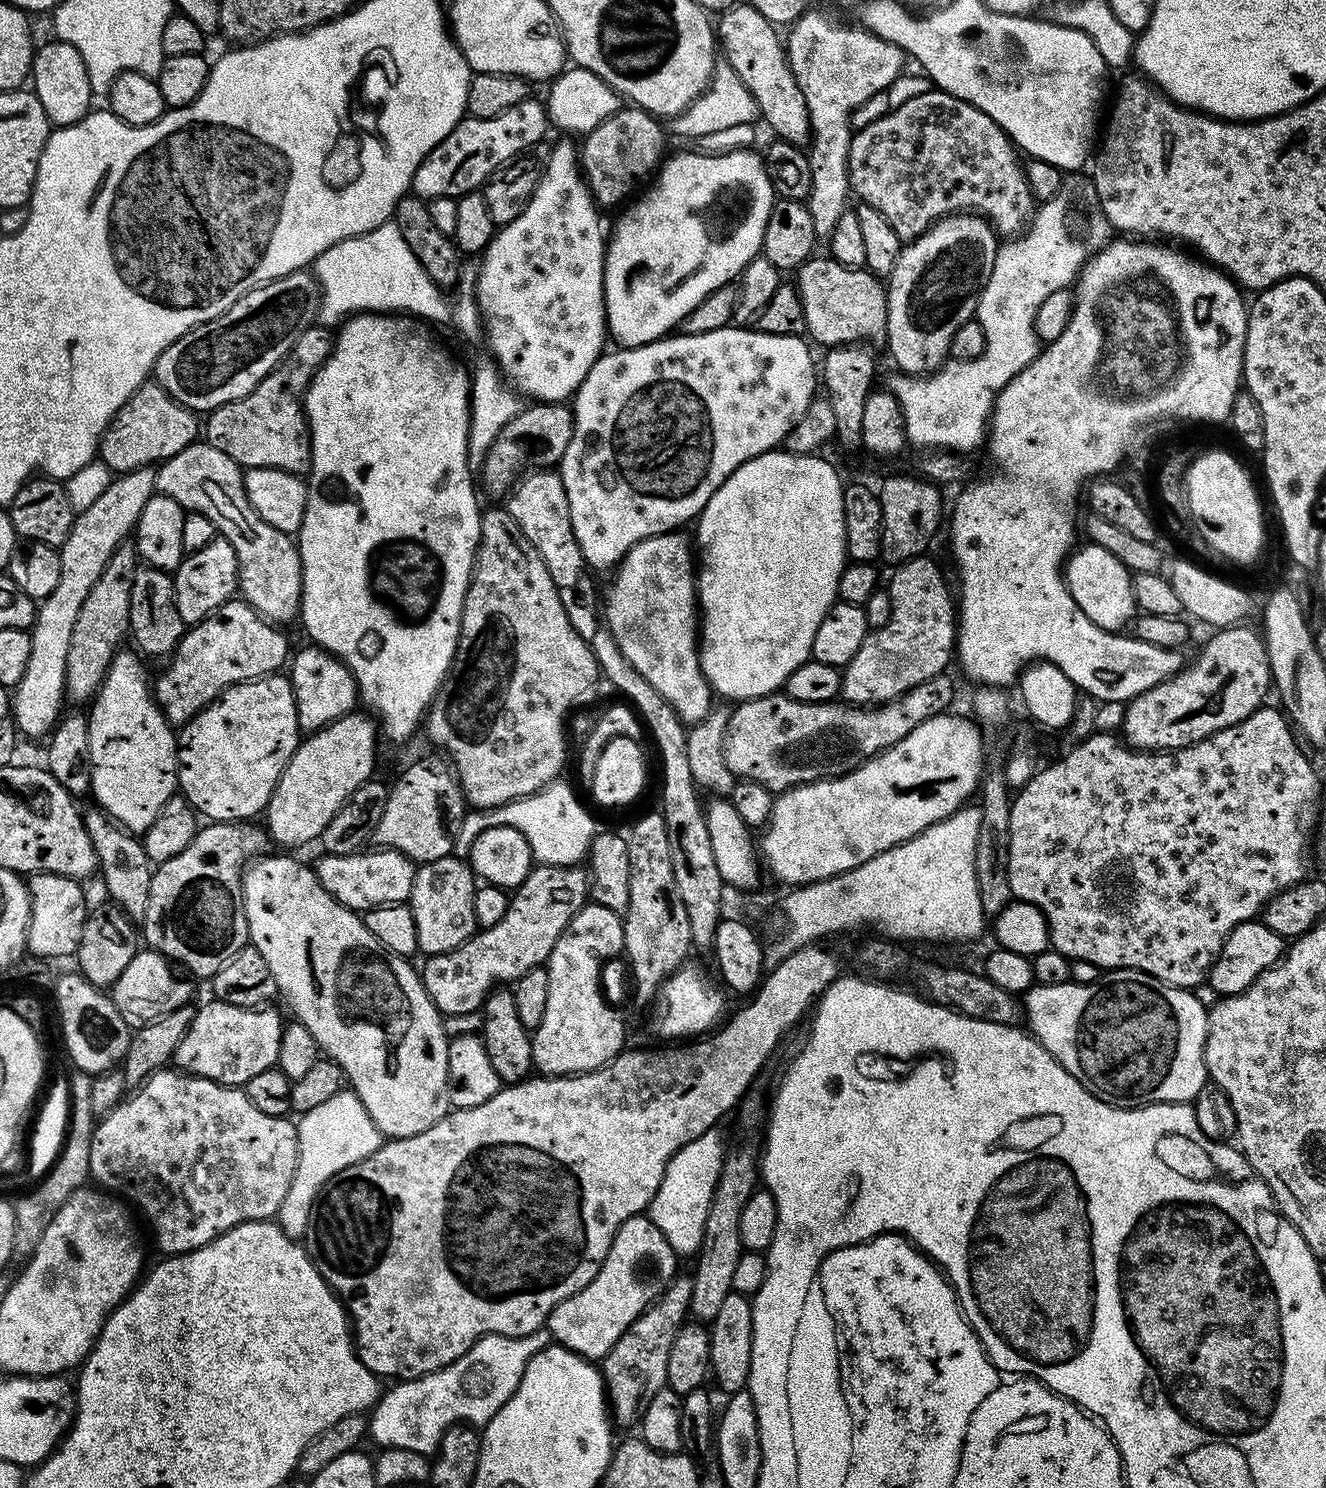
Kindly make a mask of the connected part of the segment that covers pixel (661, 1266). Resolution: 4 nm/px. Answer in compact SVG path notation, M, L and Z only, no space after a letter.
M647 1215L632 1216L614 1234L610 1250L594 1278L585 1288L575 1292L570 1298L558 1302L554 1310L548 1315L546 1321L547 1331L551 1332L552 1339L557 1345L569 1348L575 1355L588 1362L603 1361L604 1355L622 1338L622 1334L645 1312L655 1300L659 1298L664 1289L676 1279L678 1257L676 1252L666 1242L666 1234L654 1226Z

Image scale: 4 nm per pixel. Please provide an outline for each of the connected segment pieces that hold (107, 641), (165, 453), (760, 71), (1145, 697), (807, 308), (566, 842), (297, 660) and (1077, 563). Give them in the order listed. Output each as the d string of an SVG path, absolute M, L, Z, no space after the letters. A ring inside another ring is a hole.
M122 543L116 547L114 554L110 554L110 562L106 562L106 570L98 574L98 582L90 586L90 594L86 594L86 602L82 602L78 622L74 622L74 634L66 658L64 686L68 700L91 701L100 685L104 683L108 666L117 651L116 643L128 632L130 586L137 567L135 543Z
M146 382L112 415L108 429L100 437L99 459L112 474L137 472L139 468L151 468L159 465L161 461L169 460L174 454L178 454L197 443L196 419L198 419L197 413L193 409L187 408L185 404L178 403L162 385Z
M748 2L737 3L736 7L729 8L718 16L718 40L722 45L723 59L750 90L760 107L762 120L776 131L775 135L779 139L804 146L811 141L812 122L806 98L802 98L802 90L798 90L798 82L788 69L782 36L776 32L779 32L777 25L771 24Z
M1233 626L1231 628L1222 628L1213 631L1212 637L1204 644L1204 649L1200 652L1200 657L1193 662L1192 665L1181 667L1180 671L1174 676L1168 677L1158 686L1154 686L1150 690L1146 690L1142 694L1138 694L1134 699L1127 701L1124 712L1124 736L1122 735L1123 743L1130 748L1137 750L1175 750L1178 748L1188 748L1191 744L1202 742L1206 738L1210 738L1214 734L1218 734L1222 730L1226 730L1230 726L1234 726L1238 722L1242 722L1250 714L1254 714L1265 703L1264 695L1267 694L1268 688L1270 692L1270 681L1272 680L1272 665L1268 663L1267 643L1261 636L1259 631L1254 632L1248 626Z
M813 258L801 264L794 272L794 283L800 290L804 317L806 318L806 332L813 341L823 346L843 346L846 344L860 344L883 341L888 335L888 293L881 277L872 275L867 268L851 268L840 264L831 258L819 260Z
M557 778L532 796L524 796L520 800L511 800L500 808L472 810L460 821L454 837L454 852L457 857L467 857L472 849L474 838L482 834L482 830L494 826L510 826L530 842L532 859L537 865L549 864L559 868L570 868L579 865L587 857L588 848L597 834L598 825L592 816L580 805L578 797L572 793L568 784Z
M307 646L300 653L293 655L290 660L292 672L292 693L296 699L296 718L301 729L311 734L335 720L341 720L353 711L358 704L358 689L356 680L348 671L347 665L341 663L330 652L323 648ZM296 656L296 657L295 657Z
M1091 542L1085 545L1085 548L1077 547L1066 561L1066 579L1070 594L1074 602L1078 602L1082 614L1090 618L1090 622L1105 630L1120 630L1138 612L1132 589L1133 573L1122 566L1122 562L1118 562L1118 558L1110 554L1110 550L1102 550L1102 546Z

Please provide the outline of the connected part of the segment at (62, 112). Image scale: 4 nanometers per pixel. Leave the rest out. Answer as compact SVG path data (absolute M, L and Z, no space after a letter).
M55 38L49 40L49 44L44 44L41 48L39 45L35 49L30 84L38 102L42 102L42 110L46 110L49 125L65 128L78 123L88 115L93 107L94 93L90 86L86 62L82 62L82 54L78 54L78 50L74 50L74 46L66 42Z

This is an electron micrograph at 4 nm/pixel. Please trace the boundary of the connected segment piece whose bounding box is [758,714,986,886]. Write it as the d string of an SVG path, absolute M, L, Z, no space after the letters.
M941 714L931 716L922 726L912 728L902 742L890 746L884 752L879 752L872 759L867 760L865 764L859 764L852 772L847 772L844 776L837 776L831 780L815 780L813 784L800 784L796 788L790 788L787 792L781 792L775 797L772 805L772 817L769 818L766 825L766 831L763 833L764 841L759 841L758 848L762 853L762 860L768 863L768 868L787 886L799 886L810 883L817 883L819 880L830 879L832 876L840 876L844 872L852 871L858 866L862 866L868 859L874 858L882 851L890 850L900 843L906 843L908 840L915 838L920 832L926 830L932 824L940 820L947 819L948 816L954 815L955 812L965 807L968 800L977 795L981 787L981 781L986 776L984 770L984 740L980 737L977 721L972 718L960 717L951 714Z

